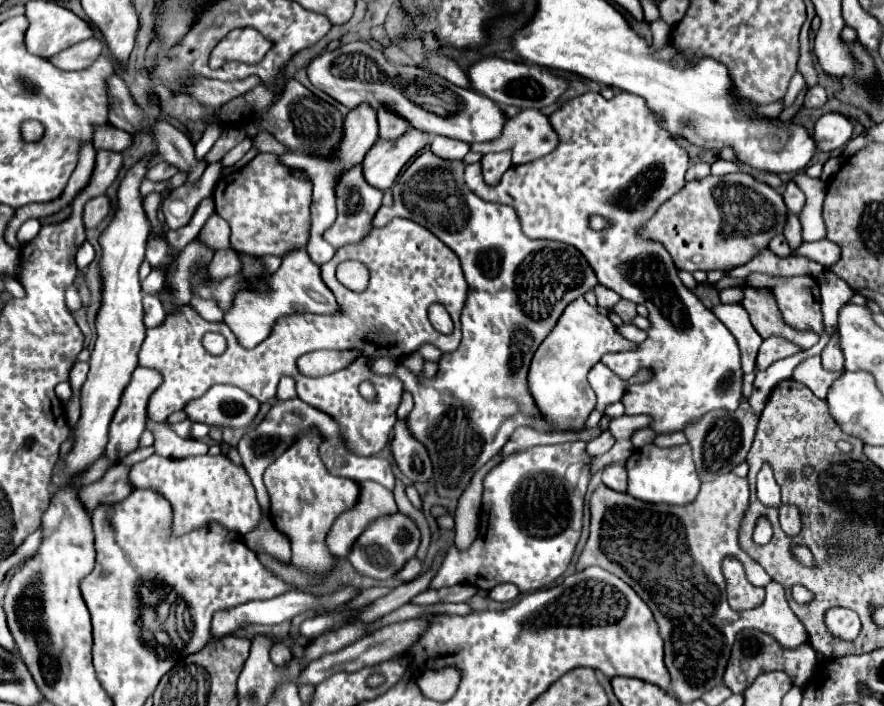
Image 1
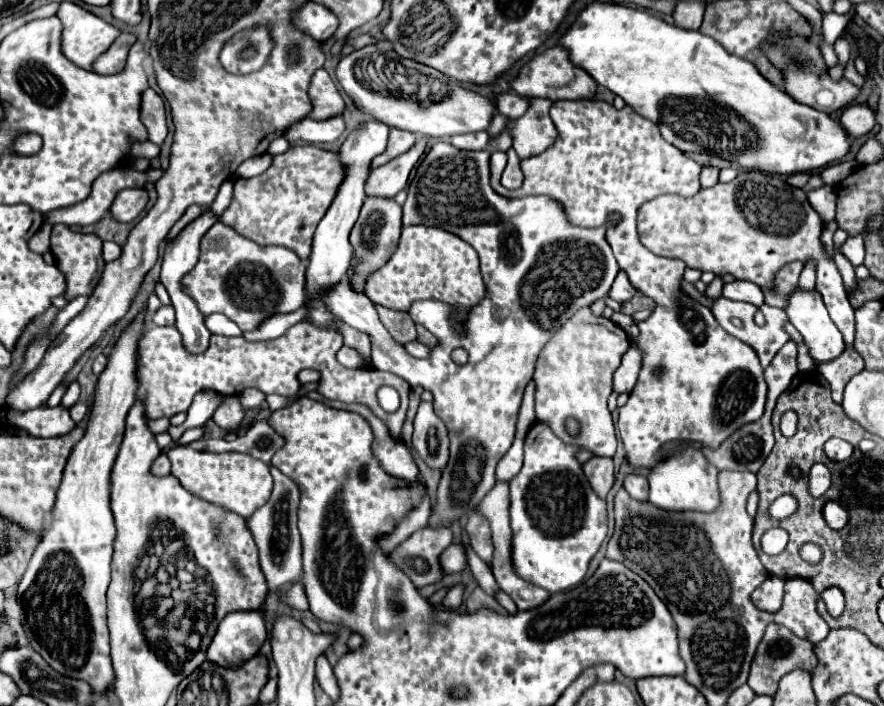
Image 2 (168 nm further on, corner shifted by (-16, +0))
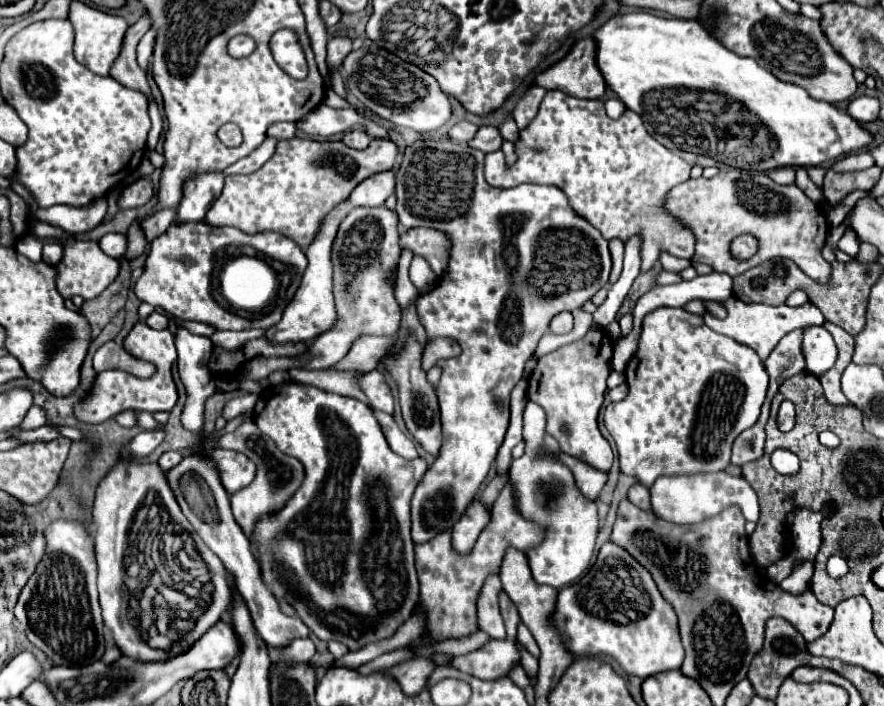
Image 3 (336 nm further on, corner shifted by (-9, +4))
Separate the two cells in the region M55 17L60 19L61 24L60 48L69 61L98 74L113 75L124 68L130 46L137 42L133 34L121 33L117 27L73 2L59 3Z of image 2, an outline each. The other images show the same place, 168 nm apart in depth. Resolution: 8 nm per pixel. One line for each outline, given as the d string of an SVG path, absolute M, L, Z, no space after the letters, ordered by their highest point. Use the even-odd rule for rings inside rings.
M73 2L59 3L55 17L60 19L61 24L60 48L62 54L76 66L88 71L93 70L94 61L99 55L105 53L109 49L109 45L112 45L112 42L121 34L117 27Z
M121 33L109 49L99 55L93 64L93 72L98 74L113 75L119 73L126 64L126 58L130 50L130 46L137 42L137 37L133 34Z

